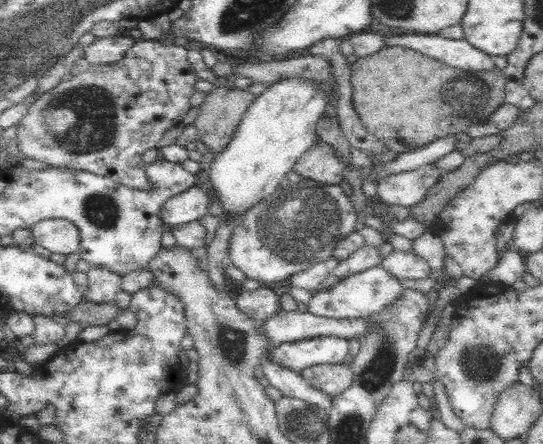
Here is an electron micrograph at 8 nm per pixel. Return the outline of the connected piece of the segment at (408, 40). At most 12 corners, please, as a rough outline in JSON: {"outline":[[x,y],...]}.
{"outline":[[383,34],[453,68],[489,70],[491,57],[465,39],[437,34]]}

